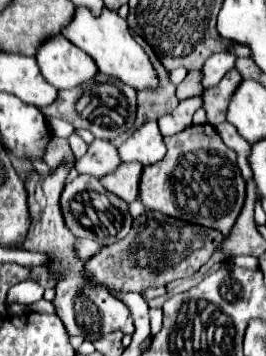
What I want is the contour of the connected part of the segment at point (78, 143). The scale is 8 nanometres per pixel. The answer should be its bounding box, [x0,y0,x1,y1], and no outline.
[69,134,87,158]

